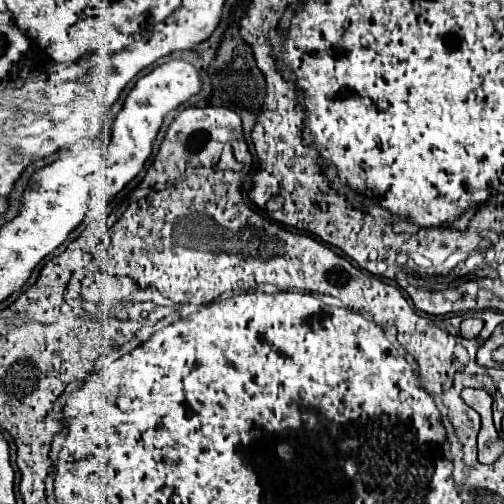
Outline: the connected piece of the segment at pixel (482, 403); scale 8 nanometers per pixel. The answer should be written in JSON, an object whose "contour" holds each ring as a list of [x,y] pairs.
{"contour":[[[465,388],[461,392],[461,398],[467,402],[467,406],[471,406],[473,410],[477,410],[481,414],[481,430],[485,432],[487,424],[493,424],[493,418],[491,418],[493,398],[491,398],[491,394],[485,390],[477,390],[477,388]]]}

